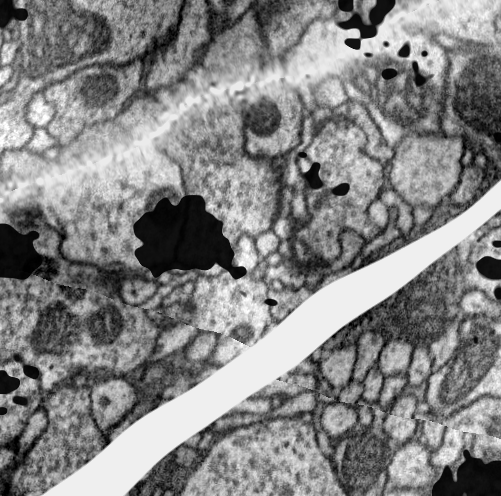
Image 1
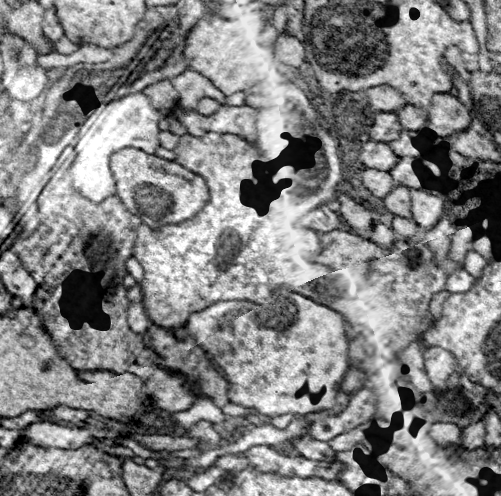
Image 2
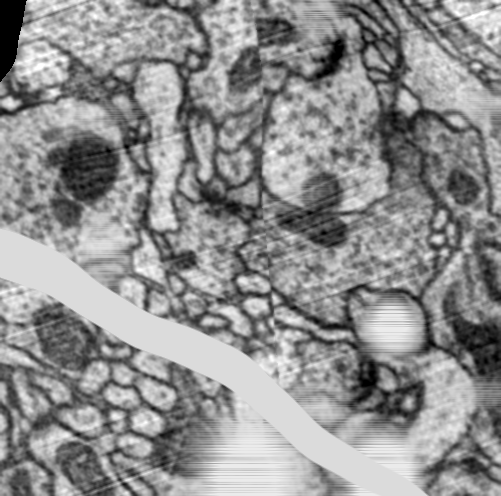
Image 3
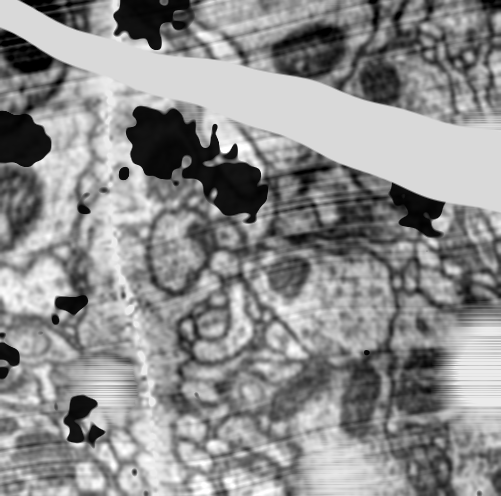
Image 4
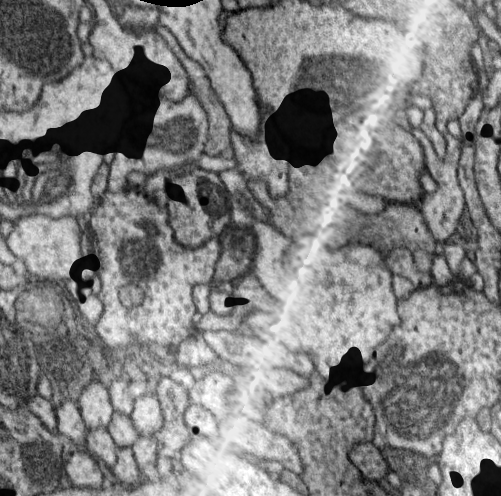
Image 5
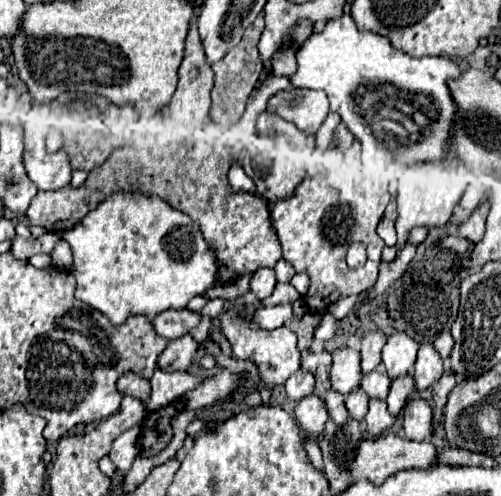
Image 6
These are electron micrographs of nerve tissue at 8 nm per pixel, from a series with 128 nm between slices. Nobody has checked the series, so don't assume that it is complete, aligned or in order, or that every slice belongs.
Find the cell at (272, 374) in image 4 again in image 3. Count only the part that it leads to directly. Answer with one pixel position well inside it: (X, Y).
(203, 148)

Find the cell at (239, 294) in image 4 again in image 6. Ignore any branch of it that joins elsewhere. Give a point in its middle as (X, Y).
(215, 307)

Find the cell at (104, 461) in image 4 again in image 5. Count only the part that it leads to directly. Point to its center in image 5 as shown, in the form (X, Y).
(99, 446)

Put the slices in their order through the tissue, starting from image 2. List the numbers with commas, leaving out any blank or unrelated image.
2, 3, 1, 6, 5, 4

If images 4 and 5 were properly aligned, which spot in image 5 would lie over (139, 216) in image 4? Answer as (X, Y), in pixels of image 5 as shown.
(156, 175)

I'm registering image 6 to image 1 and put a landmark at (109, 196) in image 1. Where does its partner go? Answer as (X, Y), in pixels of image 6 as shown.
(122, 244)

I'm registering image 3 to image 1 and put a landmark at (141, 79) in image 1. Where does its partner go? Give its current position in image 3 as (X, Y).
(457, 217)

